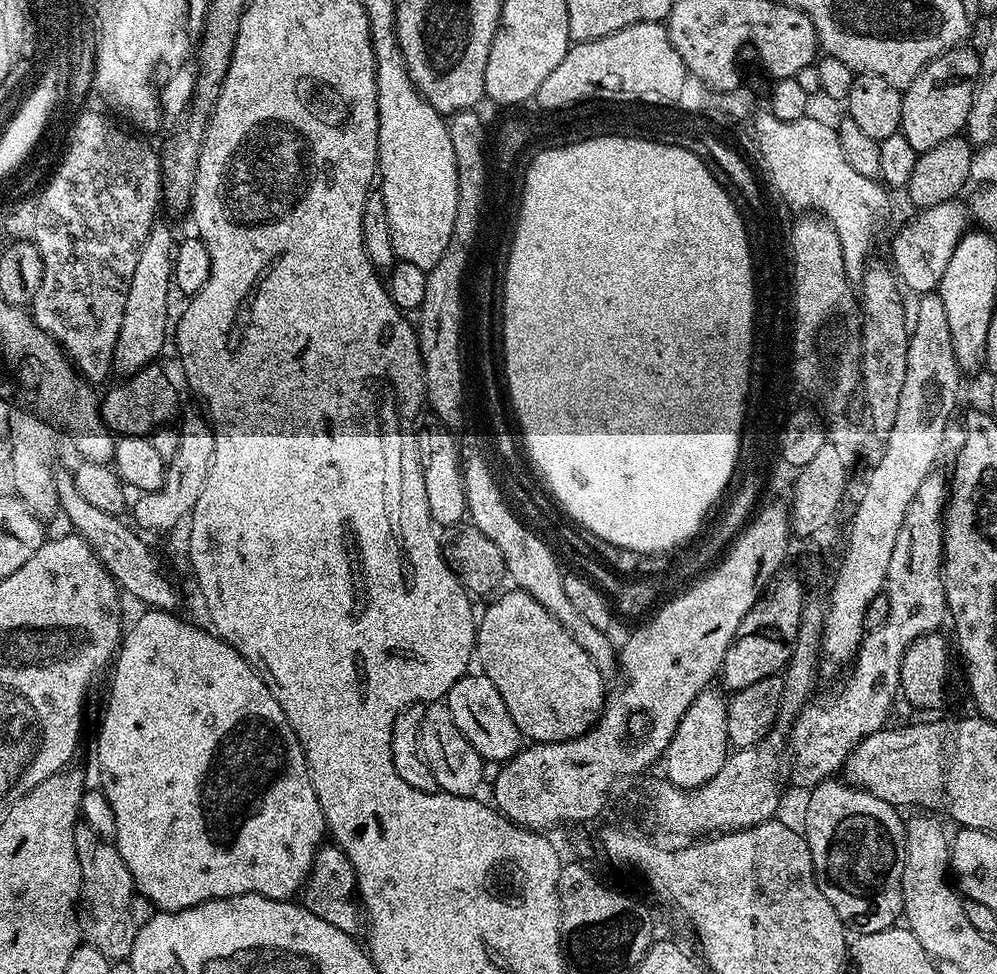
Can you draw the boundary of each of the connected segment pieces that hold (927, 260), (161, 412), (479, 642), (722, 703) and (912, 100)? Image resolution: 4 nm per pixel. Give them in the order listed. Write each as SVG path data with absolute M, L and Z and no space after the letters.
M955 199L917 211L916 217L892 240L891 267L899 283L915 294L935 292L940 287L942 274L950 262L950 254L966 233L964 226L964 208Z
M149 366L134 372L123 381L124 385L116 384L100 400L100 421L113 434L125 436L148 436L157 428L177 419L181 411L180 396L168 376L157 366Z
M501 591L495 597L497 600L485 610L484 617L479 617L474 649L478 664L480 660L479 671L490 678L494 690L502 694L502 702L506 710L510 710L510 718L514 718L514 726L518 726L525 741L560 744L563 740L578 738L590 731L604 712L606 677L600 673L590 654L574 642L572 635L561 626L558 618L554 618L554 614L550 614L550 610L546 610L546 606L539 604L529 592L511 591Z
M705 690L690 702L686 714L682 714L682 722L678 722L678 730L670 742L670 746L664 751L662 765L663 775L676 788L695 790L701 788L722 766L728 761L730 745L726 720L728 718L728 700L720 697L713 690Z
M969 46L950 48L935 56L902 92L900 133L914 146L916 153L934 149L940 142L964 132L964 123L970 114L974 98L975 79L980 75L980 57L977 49Z

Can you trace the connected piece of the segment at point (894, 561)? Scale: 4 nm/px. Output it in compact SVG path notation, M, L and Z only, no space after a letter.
M934 470L926 478L922 478L922 486L918 486L918 494L914 494L914 502L910 502L910 506L906 510L906 518L902 518L902 530L898 530L898 539L894 542L894 551L890 557L890 570L888 571L888 578L886 581L886 593L889 598L889 617L886 618L881 625L873 627L871 631L865 635L863 643L860 644L860 649L856 652L856 659L851 665L848 677L844 680L844 685L837 690L833 696L824 696L813 699L811 702L805 704L804 709L796 715L796 721L792 724L790 733L790 748L796 751L796 784L803 790L811 790L820 784L822 781L835 777L837 773L843 769L846 758L851 754L858 744L866 739L870 734L880 731L889 723L888 715L892 712L892 707L896 704L896 695L900 692L900 676L904 672L904 652L912 643L918 638L922 638L927 632L935 632L941 627L940 623L945 623L948 616L948 603L946 602L946 594L944 593L944 513L950 495L950 484L947 479L943 480L939 476L939 471Z

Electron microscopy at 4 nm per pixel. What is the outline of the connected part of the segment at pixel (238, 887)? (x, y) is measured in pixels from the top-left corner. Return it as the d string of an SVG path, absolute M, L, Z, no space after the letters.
M144 610L129 628L127 625L110 668L112 685L108 688L108 705L96 736L96 764L100 767L99 787L106 802L110 802L110 810L114 810L114 843L118 854L122 862L126 862L126 870L130 870L135 891L150 898L153 906L162 912L181 912L207 900L245 896L251 892L271 900L292 900L295 892L297 895L303 889L316 852L326 840L322 806L314 794L314 782L302 746L282 706L278 706L274 694L270 694L264 677L248 660L211 631L203 632L178 617L163 610Z

